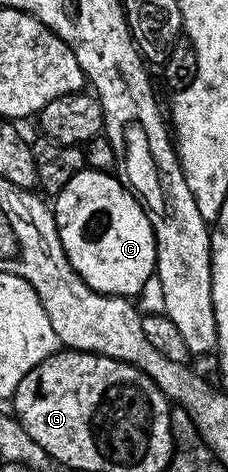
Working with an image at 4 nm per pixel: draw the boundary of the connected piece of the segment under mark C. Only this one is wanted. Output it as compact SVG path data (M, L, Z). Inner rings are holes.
M91 168L77 172L54 195L56 227L64 255L91 290L97 290L99 294L136 296L156 269L156 237L147 209L114 175Z

